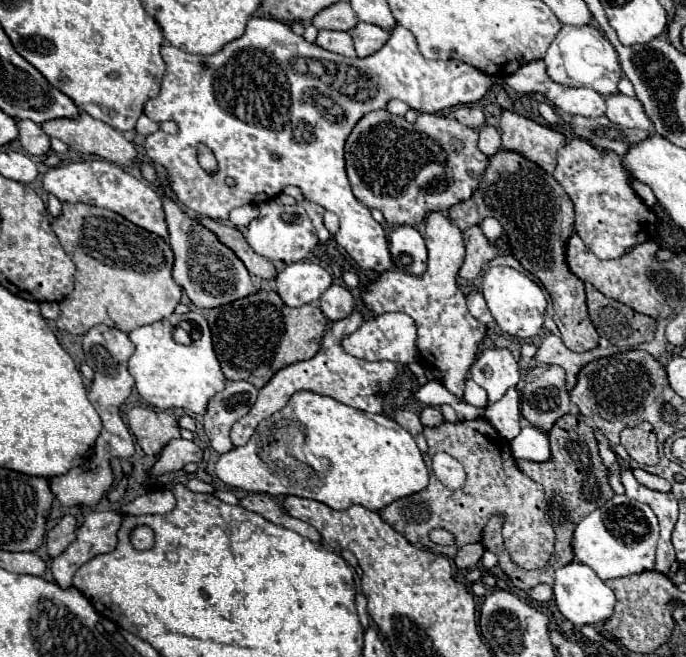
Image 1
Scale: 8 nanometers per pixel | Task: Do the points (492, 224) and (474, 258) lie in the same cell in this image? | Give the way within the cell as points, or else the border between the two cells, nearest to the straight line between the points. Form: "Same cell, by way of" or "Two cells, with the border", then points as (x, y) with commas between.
Two cells, with the border (481, 226), (483, 235), (485, 235), (492, 246), (497, 246), (503, 235)

